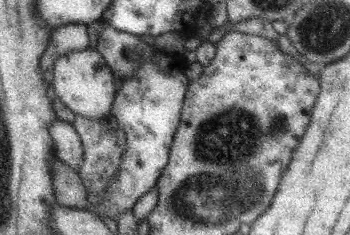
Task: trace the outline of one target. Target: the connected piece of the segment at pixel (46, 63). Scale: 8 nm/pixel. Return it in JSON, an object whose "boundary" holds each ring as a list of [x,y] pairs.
{"boundary":[[[71,24],[57,27],[52,30],[49,45],[41,57],[41,69],[47,83],[47,95],[55,99],[56,95],[51,88],[54,79],[54,63],[58,57],[72,51],[89,48],[89,31],[87,24]]]}

